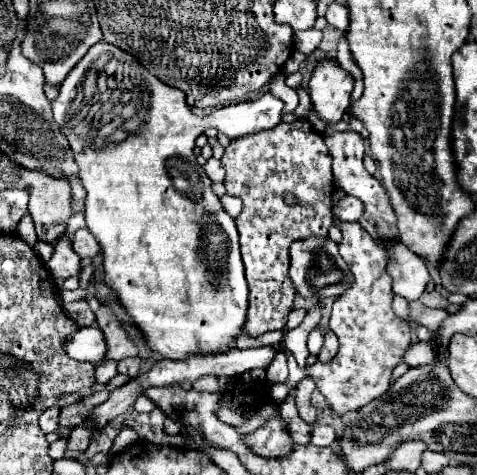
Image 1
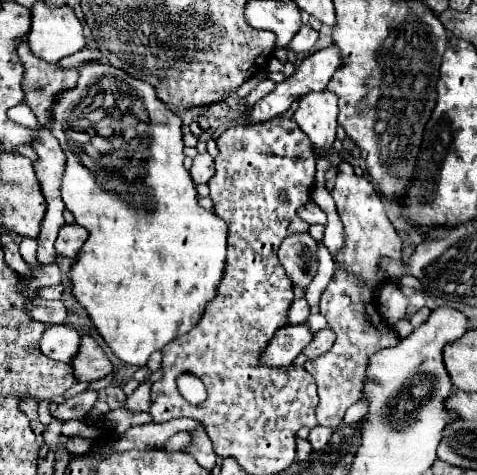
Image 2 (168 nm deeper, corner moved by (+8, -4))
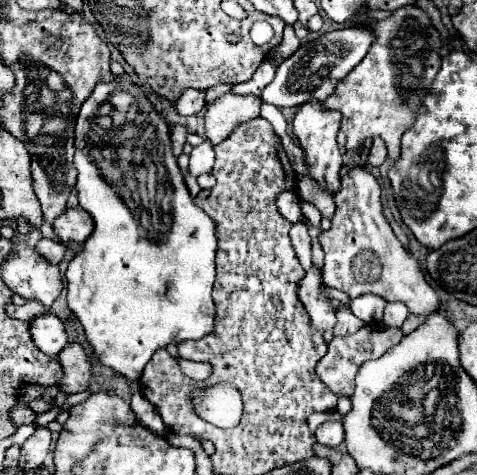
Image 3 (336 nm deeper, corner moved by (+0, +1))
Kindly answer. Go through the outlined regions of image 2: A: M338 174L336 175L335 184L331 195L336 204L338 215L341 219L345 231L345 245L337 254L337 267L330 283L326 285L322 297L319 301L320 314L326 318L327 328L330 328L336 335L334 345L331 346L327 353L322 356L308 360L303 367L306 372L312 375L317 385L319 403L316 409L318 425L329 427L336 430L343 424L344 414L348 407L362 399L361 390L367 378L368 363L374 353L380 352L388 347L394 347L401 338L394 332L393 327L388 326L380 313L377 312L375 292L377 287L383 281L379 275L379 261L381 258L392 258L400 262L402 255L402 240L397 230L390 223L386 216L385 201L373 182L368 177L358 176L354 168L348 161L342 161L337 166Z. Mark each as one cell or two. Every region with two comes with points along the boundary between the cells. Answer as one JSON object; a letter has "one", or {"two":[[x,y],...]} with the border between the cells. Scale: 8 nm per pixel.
{"A":{"two":[[337,263],[341,263],[352,272],[356,272],[375,289]]}}

